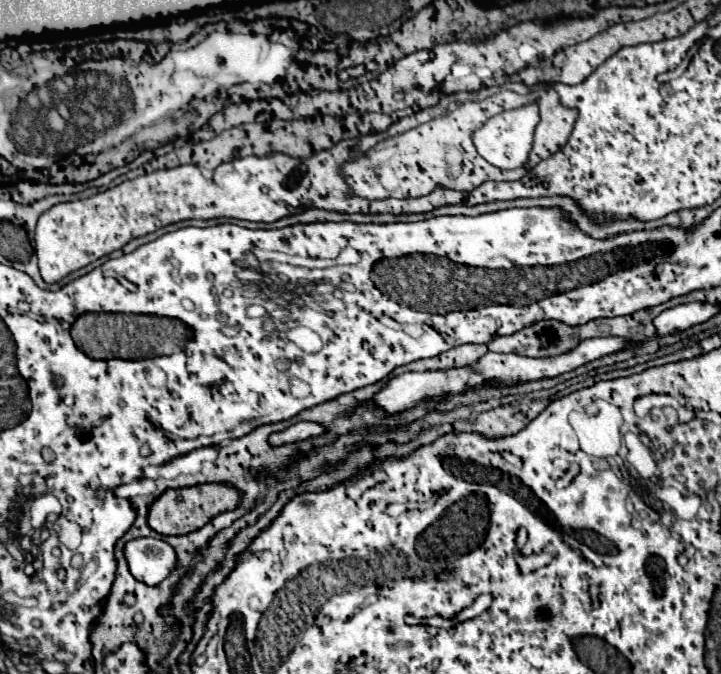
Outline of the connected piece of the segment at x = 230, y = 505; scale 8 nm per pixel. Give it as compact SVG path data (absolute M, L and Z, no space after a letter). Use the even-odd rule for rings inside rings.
M198 485L188 489L168 489L148 507L148 525L160 535L186 535L206 525L217 514L234 509L238 501L240 493L230 485Z

